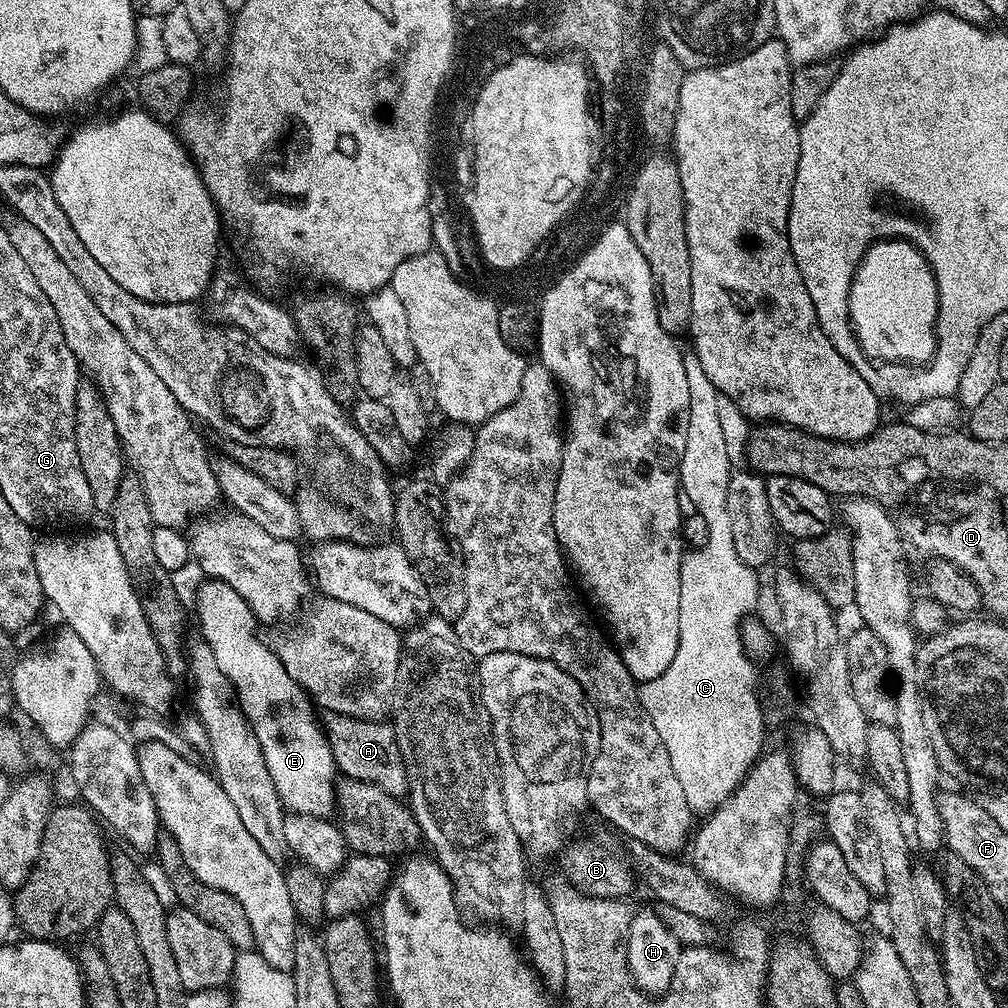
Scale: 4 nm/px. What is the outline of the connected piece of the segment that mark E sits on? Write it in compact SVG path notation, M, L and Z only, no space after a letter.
M208 578L203 582L205 584L196 592L196 616L200 619L203 641L214 650L214 658L218 658L222 674L226 674L226 678L232 683L232 691L244 711L244 717L252 723L258 746L262 748L262 758L266 758L266 770L270 770L270 778L274 782L274 790L281 804L289 813L331 817L336 807L338 769L318 716L316 720L317 709L313 701L308 693L294 682L294 678L286 674L286 666L282 666L275 651L260 641L260 636L256 633L258 621L242 594L238 594L238 590L234 590L222 580Z

